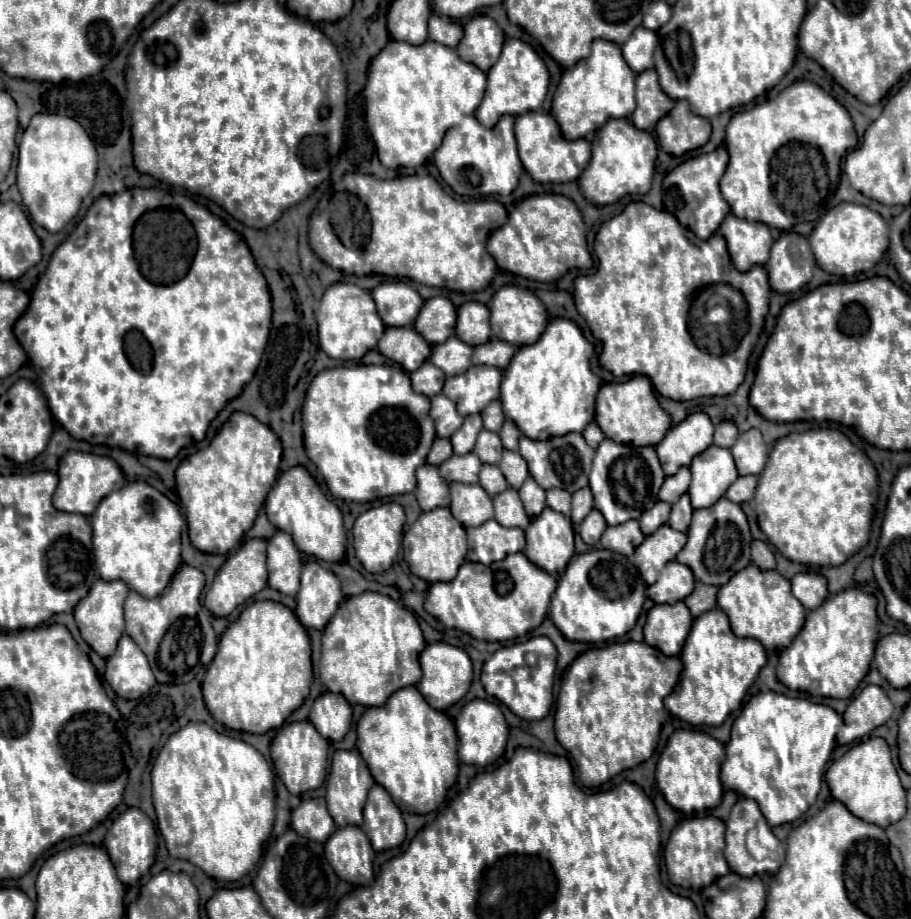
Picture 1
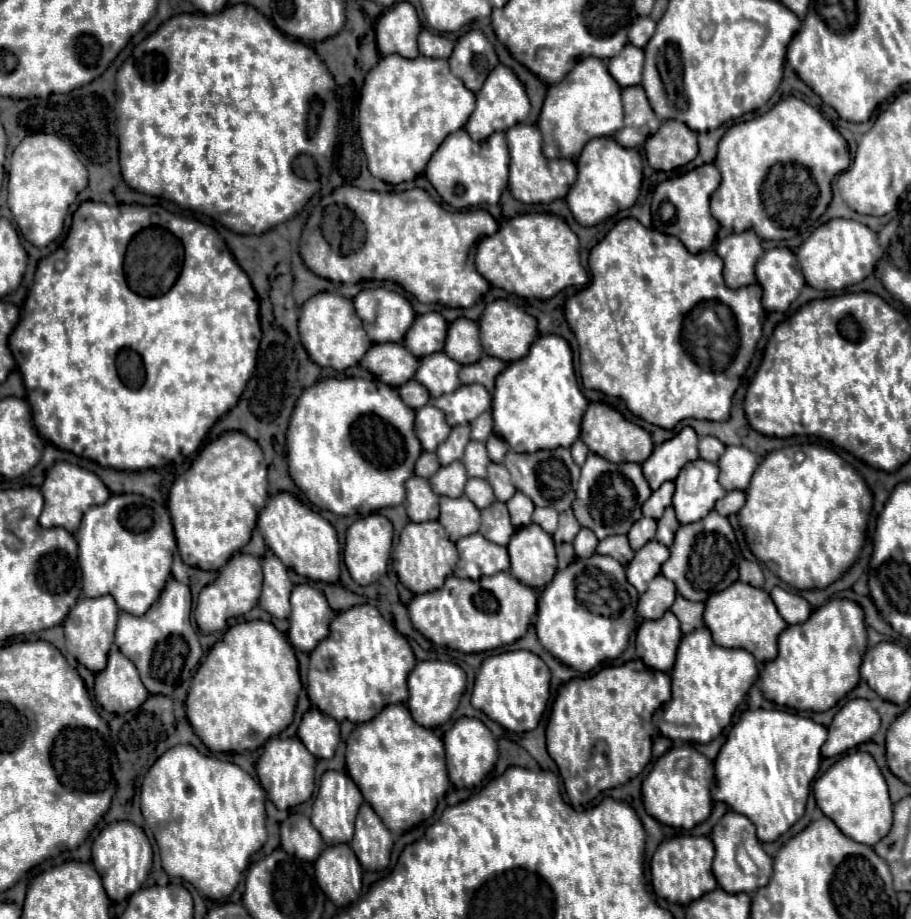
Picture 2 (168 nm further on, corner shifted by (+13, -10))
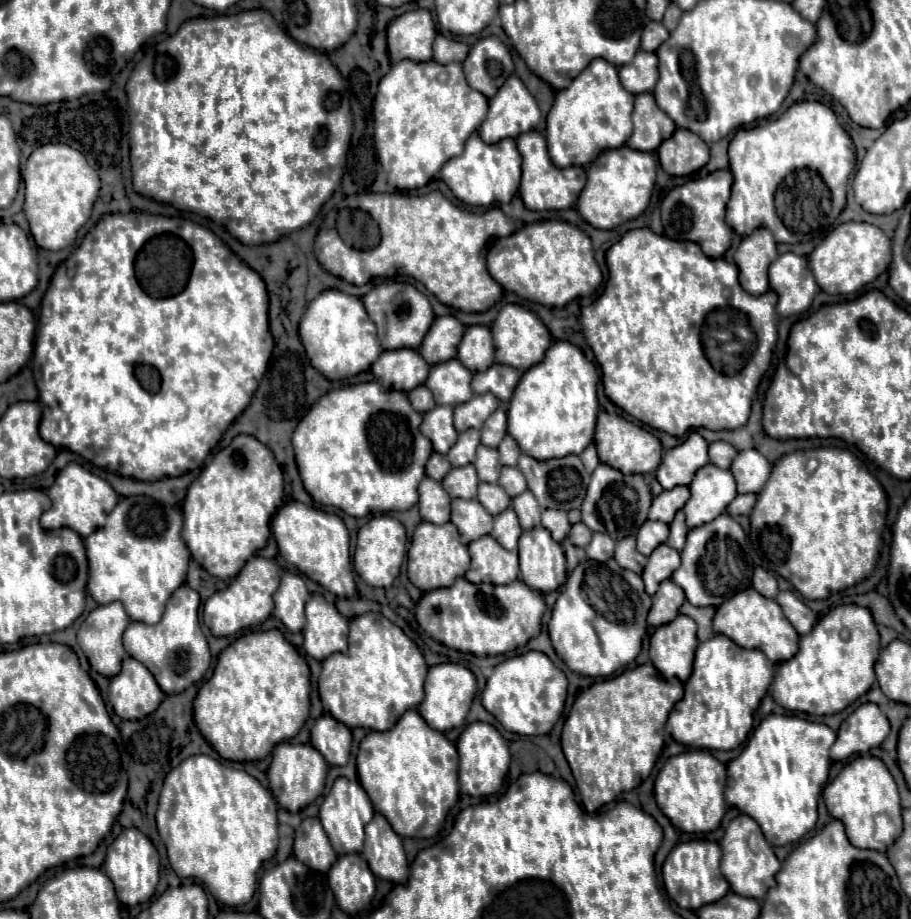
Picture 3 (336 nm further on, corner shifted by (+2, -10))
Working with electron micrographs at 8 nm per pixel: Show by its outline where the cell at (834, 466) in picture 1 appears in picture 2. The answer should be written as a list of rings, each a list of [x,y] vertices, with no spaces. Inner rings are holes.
[[[804,444],[771,451],[745,491],[747,501],[739,511],[739,525],[745,533],[751,553],[781,581],[793,589],[825,589],[837,581],[859,557],[865,541],[867,519],[873,507],[871,489],[863,477],[845,463],[834,449],[817,444]]]

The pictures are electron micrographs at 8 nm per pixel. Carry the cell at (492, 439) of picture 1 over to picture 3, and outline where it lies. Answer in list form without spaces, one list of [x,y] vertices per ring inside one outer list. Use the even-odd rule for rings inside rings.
[[[480,445],[480,447],[478,447],[478,453],[476,453],[474,467],[476,467],[476,471],[478,471],[478,479],[480,479],[480,481],[496,483],[496,481],[498,481],[498,475],[500,475],[500,469],[502,469],[500,459],[498,459],[498,449]]]

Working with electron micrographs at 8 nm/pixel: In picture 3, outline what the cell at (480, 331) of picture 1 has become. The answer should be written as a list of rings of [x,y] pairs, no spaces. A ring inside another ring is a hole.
[[[484,325],[466,327],[464,339],[458,347],[458,359],[470,371],[486,371],[494,363],[494,343],[490,329]]]

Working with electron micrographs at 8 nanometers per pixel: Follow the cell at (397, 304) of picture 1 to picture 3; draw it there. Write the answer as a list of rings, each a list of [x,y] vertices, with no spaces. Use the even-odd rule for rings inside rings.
[[[380,283],[368,295],[362,297],[362,303],[372,323],[376,323],[382,349],[402,349],[402,347],[418,349],[428,327],[434,321],[430,301],[410,283]]]

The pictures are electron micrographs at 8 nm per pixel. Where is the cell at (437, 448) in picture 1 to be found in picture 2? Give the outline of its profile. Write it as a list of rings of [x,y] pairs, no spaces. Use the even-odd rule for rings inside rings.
[[[427,451],[421,453],[421,457],[415,463],[415,475],[423,479],[429,479],[437,469],[439,469],[439,461],[435,453],[427,453]]]

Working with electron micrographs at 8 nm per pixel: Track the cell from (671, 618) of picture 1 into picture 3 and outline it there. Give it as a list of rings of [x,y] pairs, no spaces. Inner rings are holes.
[[[678,615],[672,623],[656,627],[650,637],[652,665],[664,675],[664,679],[678,677],[686,681],[692,673],[692,661],[696,651],[696,623],[688,615]]]

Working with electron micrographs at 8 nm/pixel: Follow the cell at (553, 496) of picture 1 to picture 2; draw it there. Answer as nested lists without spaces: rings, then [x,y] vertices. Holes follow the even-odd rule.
[[[537,507],[533,511],[533,523],[537,523],[549,535],[553,535],[557,529],[557,517],[559,517],[559,513],[553,511],[553,507]]]

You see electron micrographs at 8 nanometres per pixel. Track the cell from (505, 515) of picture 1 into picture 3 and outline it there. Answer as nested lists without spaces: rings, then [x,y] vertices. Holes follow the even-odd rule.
[[[508,507],[508,511],[502,511],[500,515],[494,517],[494,529],[490,533],[504,549],[508,551],[516,551],[518,547],[518,539],[522,535],[522,527],[516,519],[516,511],[512,511],[512,507]]]

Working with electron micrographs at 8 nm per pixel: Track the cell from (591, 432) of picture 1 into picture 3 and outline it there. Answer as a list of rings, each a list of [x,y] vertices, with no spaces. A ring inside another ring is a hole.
[[[590,443],[590,445],[586,447],[586,451],[580,455],[580,459],[582,459],[582,463],[584,463],[584,467],[586,467],[588,473],[592,473],[592,471],[596,469],[596,465],[600,463],[600,459],[598,459],[598,453],[596,453],[594,443]]]

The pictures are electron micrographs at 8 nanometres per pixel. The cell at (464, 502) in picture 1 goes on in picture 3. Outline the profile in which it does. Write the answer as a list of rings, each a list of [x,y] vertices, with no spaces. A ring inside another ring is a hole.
[[[452,499],[452,523],[458,527],[464,545],[492,531],[492,515],[476,499]]]

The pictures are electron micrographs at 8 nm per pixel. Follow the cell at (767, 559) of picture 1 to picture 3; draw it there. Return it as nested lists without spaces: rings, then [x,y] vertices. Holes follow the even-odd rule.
[[[756,567],[756,569],[754,569],[752,585],[754,585],[754,589],[756,589],[758,593],[762,593],[764,597],[774,599],[774,597],[778,595],[778,583],[776,583],[774,575],[768,573],[768,571],[764,571],[762,567]]]

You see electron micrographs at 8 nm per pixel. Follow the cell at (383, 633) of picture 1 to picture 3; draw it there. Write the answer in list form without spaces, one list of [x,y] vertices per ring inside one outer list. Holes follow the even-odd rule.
[[[364,613],[350,621],[350,635],[348,635],[348,651],[330,655],[322,661],[322,673],[318,681],[318,691],[322,705],[332,713],[334,719],[340,719],[350,729],[364,727],[372,731],[386,731],[390,729],[404,711],[416,709],[424,699],[424,675],[428,665],[418,649],[418,645],[406,637],[406,633],[388,621],[380,613]]]

